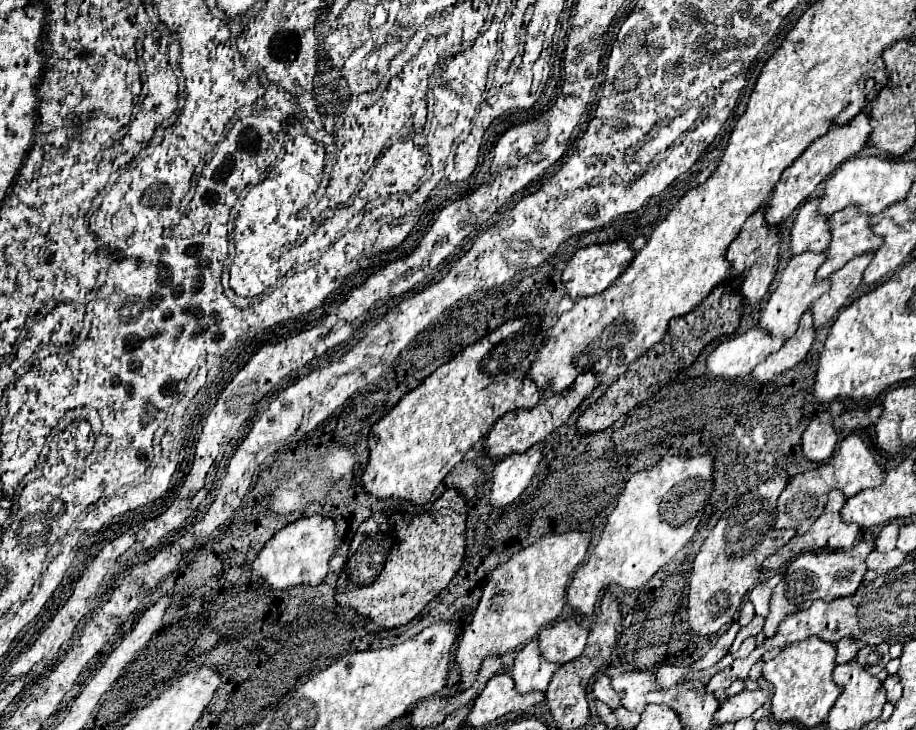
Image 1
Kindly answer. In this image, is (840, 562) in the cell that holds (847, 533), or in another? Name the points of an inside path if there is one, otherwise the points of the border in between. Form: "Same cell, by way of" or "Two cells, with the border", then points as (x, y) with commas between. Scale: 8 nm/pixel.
Two cells, with the border (783, 570), (789, 561), (792, 561), (801, 553), (815, 550), (851, 550), (860, 539)

